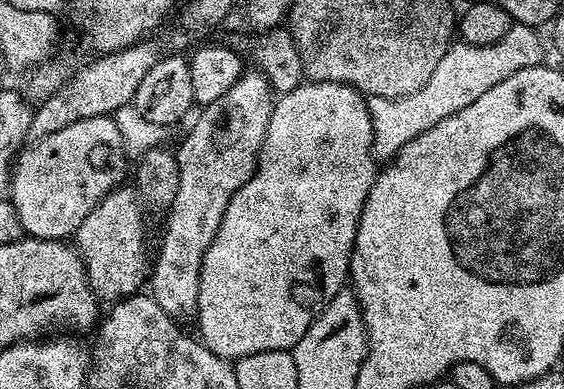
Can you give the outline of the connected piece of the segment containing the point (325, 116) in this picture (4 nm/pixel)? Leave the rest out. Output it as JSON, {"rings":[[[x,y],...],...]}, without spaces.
{"rings":[[[308,81],[301,83],[294,91],[283,94],[273,104],[269,126],[266,127],[264,141],[260,147],[256,173],[229,199],[229,205],[225,209],[225,214],[222,215],[222,221],[218,224],[217,234],[214,235],[202,259],[194,317],[195,320],[200,320],[199,340],[209,351],[225,359],[239,359],[262,351],[278,351],[279,349],[291,351],[296,346],[298,339],[306,335],[310,323],[314,323],[314,319],[322,312],[328,301],[334,299],[334,295],[338,295],[349,280],[358,219],[362,215],[366,195],[374,183],[377,172],[378,162],[372,155],[372,124],[368,114],[368,102],[364,94],[359,93],[354,87],[329,81]]]}

